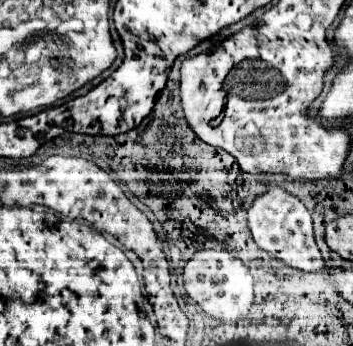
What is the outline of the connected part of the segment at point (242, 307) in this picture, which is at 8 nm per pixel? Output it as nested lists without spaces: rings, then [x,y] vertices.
[[[197,251],[183,269],[183,283],[187,295],[201,305],[201,309],[219,321],[239,321],[245,319],[249,313],[249,307],[253,303],[253,277],[249,269],[243,265],[243,261],[235,259],[229,251]]]

